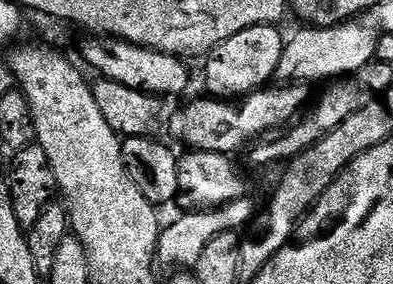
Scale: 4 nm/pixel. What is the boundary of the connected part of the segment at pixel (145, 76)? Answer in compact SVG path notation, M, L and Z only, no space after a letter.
M88 36L85 39L80 46L80 54L97 70L97 75L114 80L118 84L126 84L126 88L157 96L180 94L188 86L188 70L184 67L187 65L183 58L157 50L147 50L145 46L135 46L122 41L121 38Z

